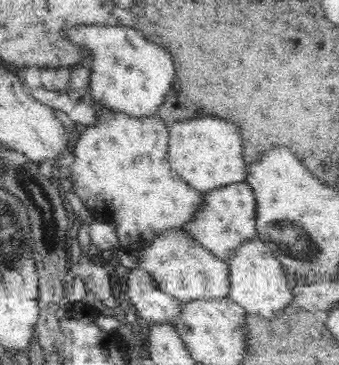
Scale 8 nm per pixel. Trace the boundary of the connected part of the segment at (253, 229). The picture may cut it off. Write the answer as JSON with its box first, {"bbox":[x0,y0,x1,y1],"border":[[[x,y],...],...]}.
{"bbox":[183,181,259,261],"border":[[[247,181],[238,182],[223,188],[203,193],[205,204],[196,217],[183,230],[205,248],[212,251],[218,259],[228,261],[235,256],[237,249],[259,237],[257,232],[257,197]]]}

